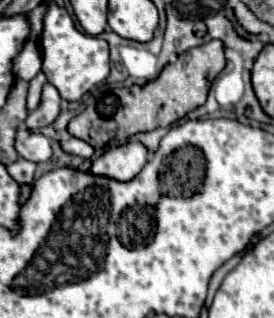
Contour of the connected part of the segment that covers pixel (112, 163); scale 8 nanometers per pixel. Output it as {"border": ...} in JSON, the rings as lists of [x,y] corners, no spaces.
{"border":[[[129,141],[121,147],[105,151],[99,159],[93,161],[91,171],[95,175],[105,175],[117,181],[131,181],[147,163],[149,151],[139,141]]]}

